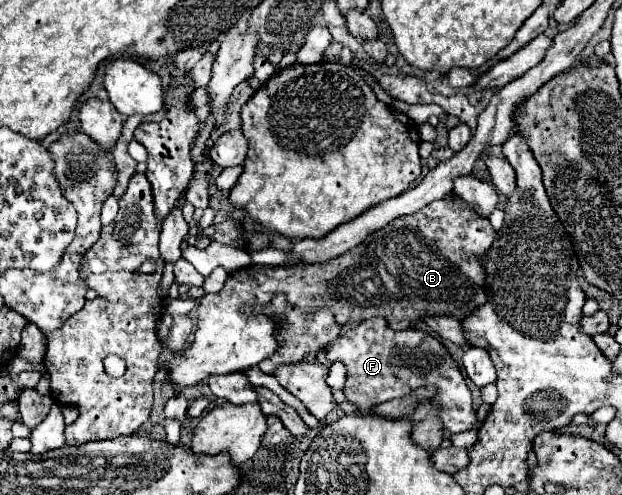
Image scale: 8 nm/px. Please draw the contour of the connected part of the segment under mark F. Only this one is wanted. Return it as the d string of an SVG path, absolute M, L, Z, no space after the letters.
M373 318L353 328L345 328L341 336L329 344L329 348L325 348L325 352L331 362L339 360L345 364L345 394L349 402L361 408L361 412L369 412L371 406L393 398L405 398L419 386L431 384L437 388L437 394L431 398L431 402L437 404L443 426L453 434L473 428L475 410L471 408L471 392L465 384L465 378L447 348L425 330L415 328L395 332L383 318Z

